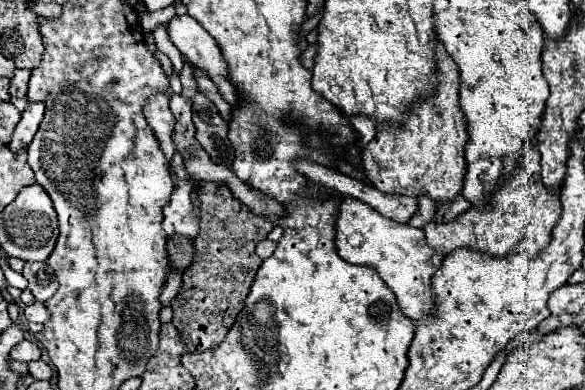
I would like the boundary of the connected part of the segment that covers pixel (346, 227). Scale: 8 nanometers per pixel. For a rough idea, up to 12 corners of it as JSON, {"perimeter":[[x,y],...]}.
{"perimeter":[[342,195],[336,251],[416,321],[442,263],[420,229]]}

